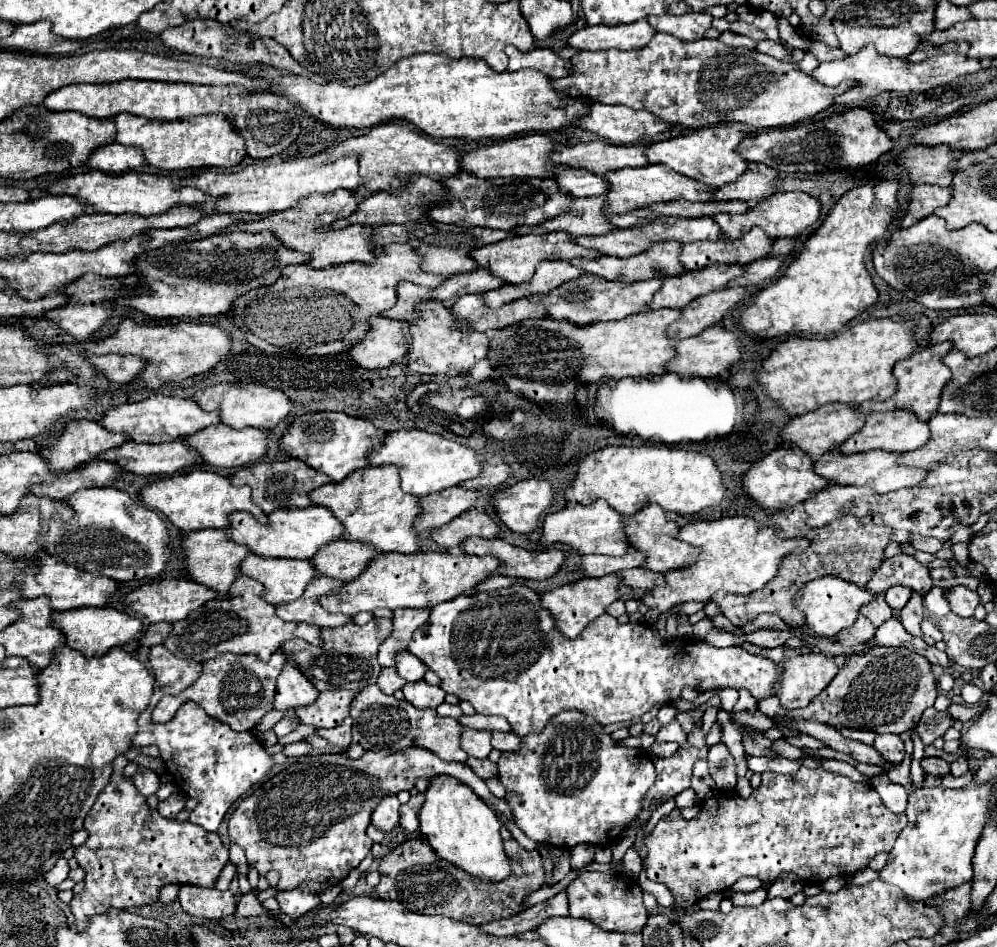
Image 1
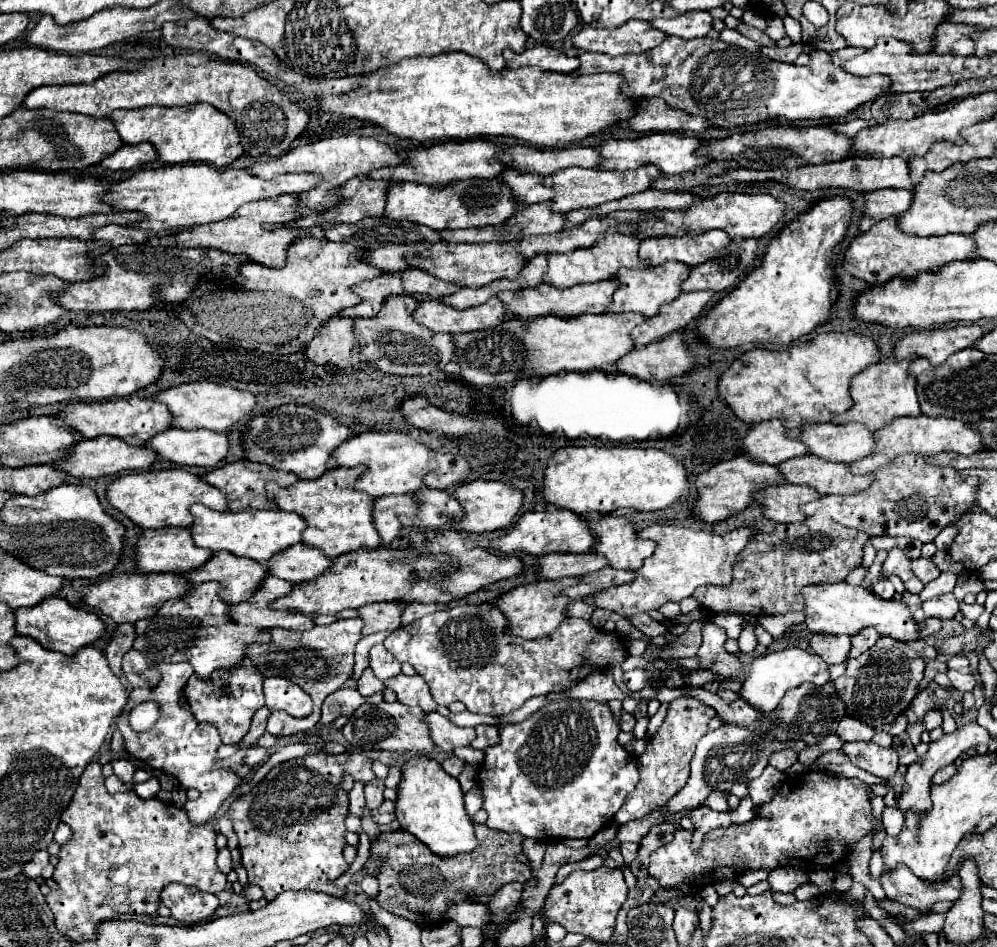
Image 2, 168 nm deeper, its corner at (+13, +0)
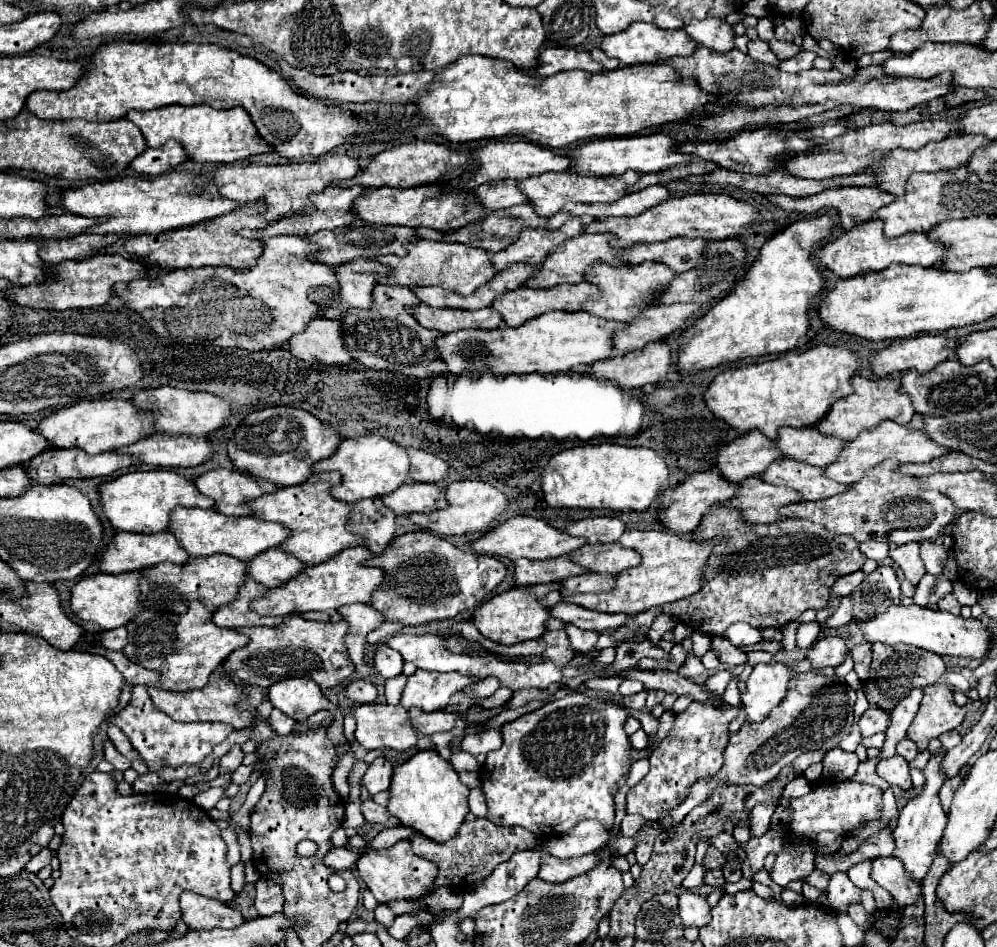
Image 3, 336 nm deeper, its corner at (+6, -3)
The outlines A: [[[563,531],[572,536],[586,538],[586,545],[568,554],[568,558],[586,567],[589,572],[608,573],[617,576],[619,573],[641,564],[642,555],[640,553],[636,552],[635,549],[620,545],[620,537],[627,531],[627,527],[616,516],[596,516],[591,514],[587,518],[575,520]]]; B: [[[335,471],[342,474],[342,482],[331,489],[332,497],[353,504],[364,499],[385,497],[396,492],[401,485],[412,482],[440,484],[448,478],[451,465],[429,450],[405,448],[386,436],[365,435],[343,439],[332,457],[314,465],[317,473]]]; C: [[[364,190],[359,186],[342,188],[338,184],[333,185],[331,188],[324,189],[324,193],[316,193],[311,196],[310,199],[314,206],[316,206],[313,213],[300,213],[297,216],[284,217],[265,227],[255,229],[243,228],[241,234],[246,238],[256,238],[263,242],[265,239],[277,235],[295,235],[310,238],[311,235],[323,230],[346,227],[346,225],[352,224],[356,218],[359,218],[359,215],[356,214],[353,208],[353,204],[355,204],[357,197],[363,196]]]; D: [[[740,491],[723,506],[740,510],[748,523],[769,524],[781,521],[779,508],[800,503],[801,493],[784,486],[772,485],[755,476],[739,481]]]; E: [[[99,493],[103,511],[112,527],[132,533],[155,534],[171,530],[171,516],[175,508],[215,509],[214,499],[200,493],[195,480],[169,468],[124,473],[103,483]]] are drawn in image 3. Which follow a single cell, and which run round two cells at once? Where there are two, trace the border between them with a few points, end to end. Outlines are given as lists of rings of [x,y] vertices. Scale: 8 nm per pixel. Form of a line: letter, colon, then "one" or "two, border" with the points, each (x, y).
A: one
B: two, border (407, 448), (410, 473), (413, 481)
C: one
D: one
E: one

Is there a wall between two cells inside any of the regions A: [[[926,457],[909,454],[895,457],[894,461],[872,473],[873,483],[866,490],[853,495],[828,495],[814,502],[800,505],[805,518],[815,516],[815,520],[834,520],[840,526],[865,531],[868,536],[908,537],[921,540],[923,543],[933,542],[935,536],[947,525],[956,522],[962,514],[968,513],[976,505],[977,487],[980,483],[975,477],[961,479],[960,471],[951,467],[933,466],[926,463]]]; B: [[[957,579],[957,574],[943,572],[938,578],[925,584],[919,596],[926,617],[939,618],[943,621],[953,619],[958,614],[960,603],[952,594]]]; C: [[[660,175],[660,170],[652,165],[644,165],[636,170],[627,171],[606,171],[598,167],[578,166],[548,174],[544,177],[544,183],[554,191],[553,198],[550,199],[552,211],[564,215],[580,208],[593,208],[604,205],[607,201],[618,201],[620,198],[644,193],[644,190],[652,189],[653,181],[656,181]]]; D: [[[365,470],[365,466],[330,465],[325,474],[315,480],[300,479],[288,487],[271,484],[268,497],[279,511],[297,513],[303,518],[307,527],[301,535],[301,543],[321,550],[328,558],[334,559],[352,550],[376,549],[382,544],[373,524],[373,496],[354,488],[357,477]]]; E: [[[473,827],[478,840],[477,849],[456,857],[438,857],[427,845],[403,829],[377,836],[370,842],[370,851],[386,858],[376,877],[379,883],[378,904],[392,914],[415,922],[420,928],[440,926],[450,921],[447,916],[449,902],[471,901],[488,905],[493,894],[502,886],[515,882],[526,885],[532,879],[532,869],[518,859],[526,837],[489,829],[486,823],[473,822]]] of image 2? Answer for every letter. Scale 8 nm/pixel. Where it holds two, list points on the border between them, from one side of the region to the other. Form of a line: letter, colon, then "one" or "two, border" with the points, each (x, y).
A: one
B: two, border (951, 593), (946, 592), (922, 601)
C: one
D: one
E: one

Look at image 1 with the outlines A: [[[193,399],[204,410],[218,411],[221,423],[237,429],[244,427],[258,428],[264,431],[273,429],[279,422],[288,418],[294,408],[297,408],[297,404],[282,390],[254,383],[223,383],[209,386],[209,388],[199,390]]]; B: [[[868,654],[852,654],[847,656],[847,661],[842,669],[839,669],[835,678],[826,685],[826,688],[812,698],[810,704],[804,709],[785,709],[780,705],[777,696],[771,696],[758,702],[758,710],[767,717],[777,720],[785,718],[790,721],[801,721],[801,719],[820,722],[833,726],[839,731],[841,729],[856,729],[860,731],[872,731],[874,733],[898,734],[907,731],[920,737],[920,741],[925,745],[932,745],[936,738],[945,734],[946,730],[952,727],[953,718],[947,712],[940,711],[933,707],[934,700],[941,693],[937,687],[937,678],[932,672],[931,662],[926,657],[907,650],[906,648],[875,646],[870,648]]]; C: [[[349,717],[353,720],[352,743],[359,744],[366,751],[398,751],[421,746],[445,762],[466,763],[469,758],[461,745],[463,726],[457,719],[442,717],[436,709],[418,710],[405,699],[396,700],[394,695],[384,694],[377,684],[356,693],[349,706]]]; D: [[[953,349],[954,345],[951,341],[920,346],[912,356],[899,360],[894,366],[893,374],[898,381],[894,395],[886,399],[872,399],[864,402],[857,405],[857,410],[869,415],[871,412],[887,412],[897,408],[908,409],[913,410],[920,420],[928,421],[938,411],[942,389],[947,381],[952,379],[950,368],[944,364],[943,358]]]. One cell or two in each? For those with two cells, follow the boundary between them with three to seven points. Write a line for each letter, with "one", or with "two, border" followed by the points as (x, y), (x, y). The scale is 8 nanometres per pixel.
A: one
B: two, border (932, 707), (929, 706), (921, 714), (915, 730)
C: one
D: one

